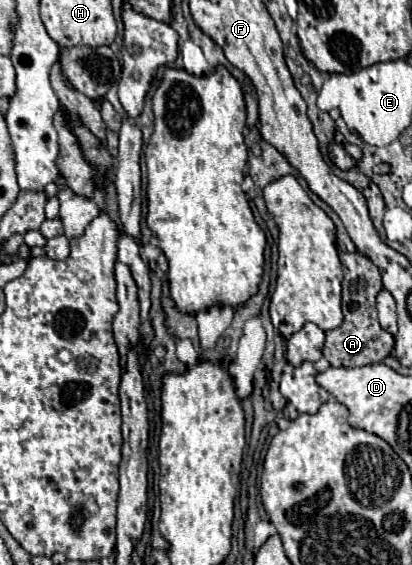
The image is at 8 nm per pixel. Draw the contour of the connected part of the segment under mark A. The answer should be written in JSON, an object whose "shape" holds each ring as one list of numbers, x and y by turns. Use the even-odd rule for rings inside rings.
{"shape":[[339,252,341,262,343,262,343,324,337,330,329,330,323,346,323,356,331,362,331,366,339,368,357,368,357,366,367,366,367,364,377,364,385,356,393,352,393,342,395,338,381,330,379,320,377,320,377,310,375,310,375,298,381,292,381,274,373,262,363,256,363,254,349,254,349,252]]}

